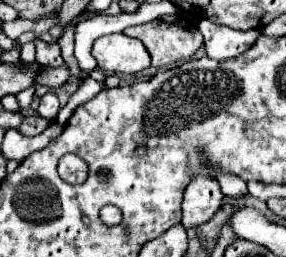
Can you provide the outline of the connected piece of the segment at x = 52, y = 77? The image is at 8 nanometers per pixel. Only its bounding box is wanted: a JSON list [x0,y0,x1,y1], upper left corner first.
[39,65,69,89]

